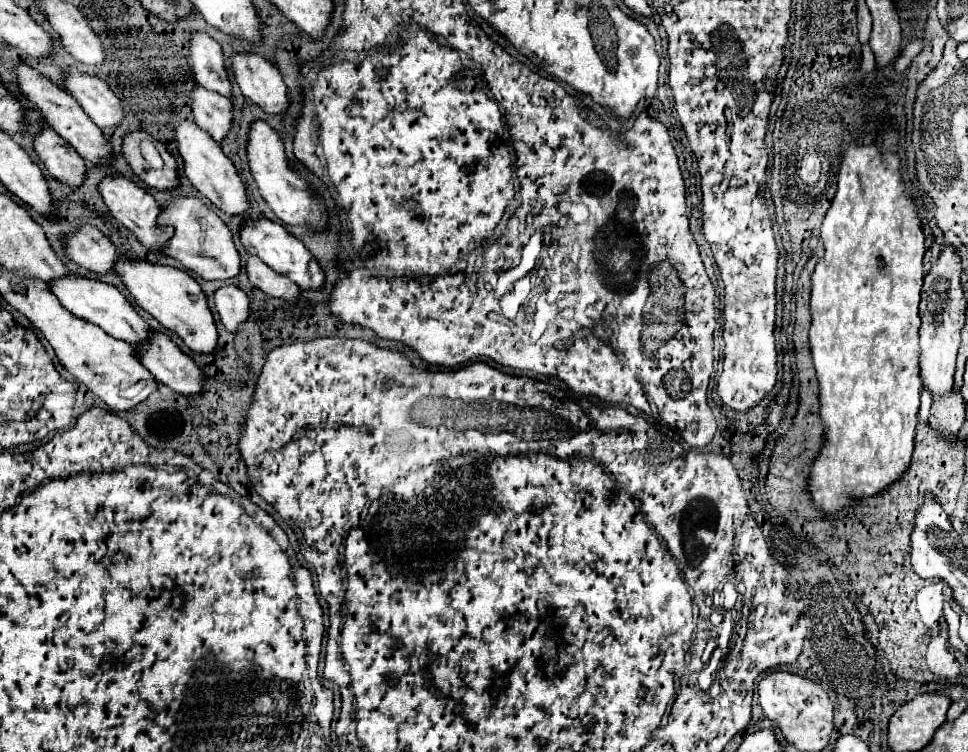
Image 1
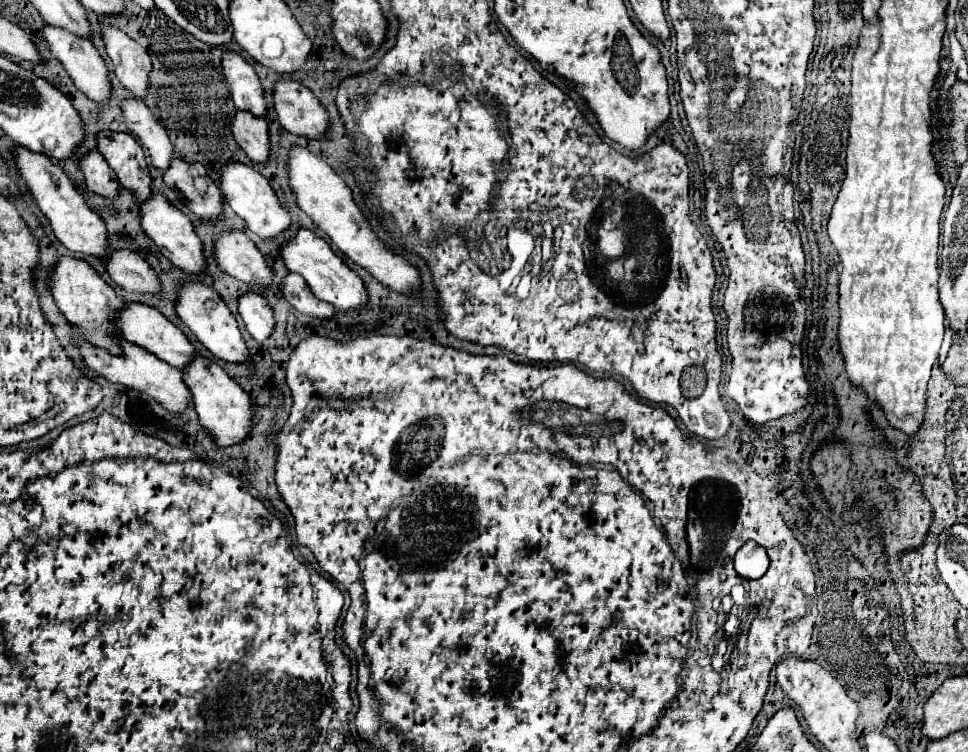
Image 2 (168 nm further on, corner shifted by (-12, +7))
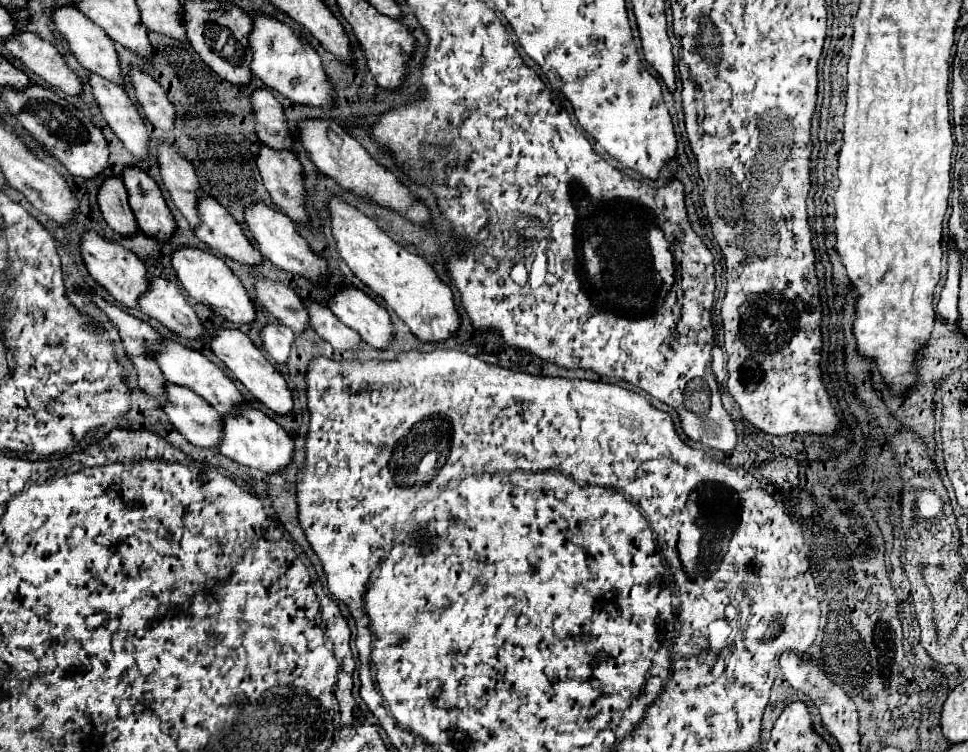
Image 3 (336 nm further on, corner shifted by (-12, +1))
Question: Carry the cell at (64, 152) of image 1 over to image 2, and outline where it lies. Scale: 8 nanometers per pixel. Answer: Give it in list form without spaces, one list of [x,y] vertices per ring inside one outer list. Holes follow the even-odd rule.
[[[90,151],[82,157],[80,169],[86,177],[86,187],[104,197],[104,199],[114,199],[120,191],[120,181],[116,173],[110,169],[110,165],[104,161],[104,157],[98,151]]]

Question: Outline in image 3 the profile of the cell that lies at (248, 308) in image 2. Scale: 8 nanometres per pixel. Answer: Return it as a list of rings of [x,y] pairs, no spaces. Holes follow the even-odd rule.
[[[274,321],[274,323],[262,325],[262,329],[260,329],[260,341],[262,341],[262,349],[276,363],[284,363],[288,359],[290,345],[294,341],[294,333],[290,331],[290,327]]]

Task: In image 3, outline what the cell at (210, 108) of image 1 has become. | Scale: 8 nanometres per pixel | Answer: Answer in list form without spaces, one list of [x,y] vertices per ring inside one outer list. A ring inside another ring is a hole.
[[[260,143],[256,167],[272,201],[294,221],[308,225],[308,213],[304,209],[302,165],[294,157],[294,153],[278,151]]]

